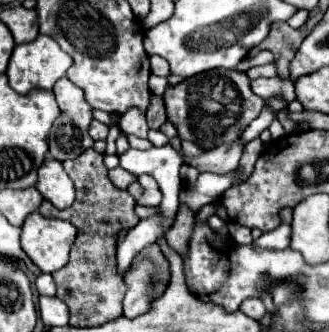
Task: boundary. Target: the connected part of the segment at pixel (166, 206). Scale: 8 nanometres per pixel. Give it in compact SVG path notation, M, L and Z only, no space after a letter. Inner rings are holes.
M167 144L163 148L151 150L127 150L121 158L121 166L135 178L149 174L157 180L159 190L163 192L163 204L159 204L165 218L173 218L179 208L179 190L181 178L179 168L183 164L181 156Z

